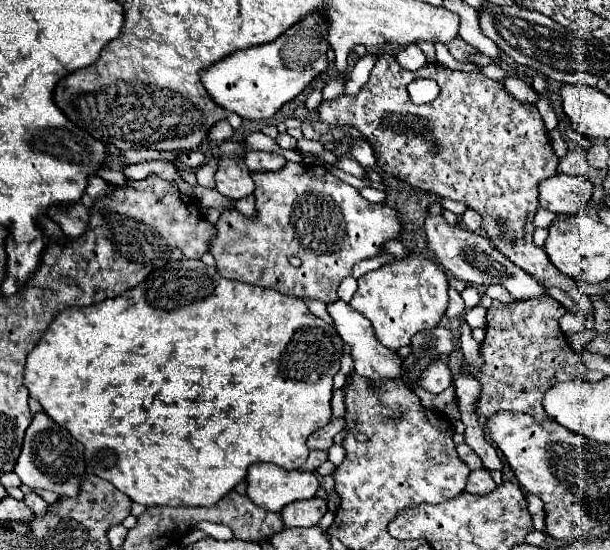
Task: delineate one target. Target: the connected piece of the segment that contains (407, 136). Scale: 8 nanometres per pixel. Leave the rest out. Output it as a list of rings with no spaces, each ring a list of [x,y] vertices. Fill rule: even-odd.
[[[379,54],[371,70],[369,82],[361,88],[359,94],[339,96],[335,100],[323,100],[321,106],[317,108],[317,114],[319,120],[323,118],[323,122],[331,126],[353,124],[355,128],[359,128],[359,132],[373,146],[377,166],[381,166],[381,170],[409,182],[415,188],[421,190],[425,188],[439,196],[463,202],[467,208],[479,212],[483,218],[481,230],[501,254],[505,254],[513,264],[531,272],[545,286],[549,296],[553,296],[567,310],[579,316],[593,312],[589,296],[585,296],[579,290],[575,280],[563,276],[549,262],[545,250],[533,244],[533,238],[525,238],[525,224],[533,220],[539,208],[539,190],[537,190],[539,182],[557,174],[557,164],[559,164],[549,134],[543,126],[543,118],[535,104],[515,100],[511,94],[507,94],[501,82],[491,80],[481,72],[459,72],[443,68],[441,64],[425,64],[421,70],[407,72],[397,64],[395,56]],[[415,78],[435,80],[441,88],[437,100],[423,106],[413,104],[407,92],[407,84]]]

